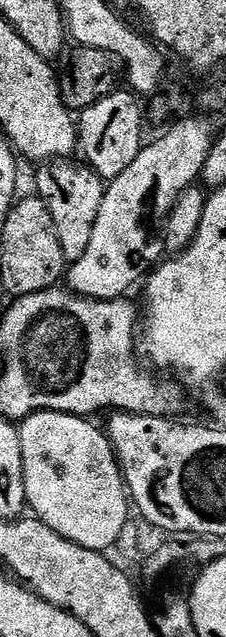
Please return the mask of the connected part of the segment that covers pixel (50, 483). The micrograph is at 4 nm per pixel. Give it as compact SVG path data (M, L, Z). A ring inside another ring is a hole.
M35 411L20 423L20 449L22 468L29 510L44 521L60 537L80 545L84 549L109 552L117 544L120 529L124 529L132 515L132 500L127 492L123 471L115 455L114 447L100 426L93 427L89 418L81 415L65 415L59 411Z

